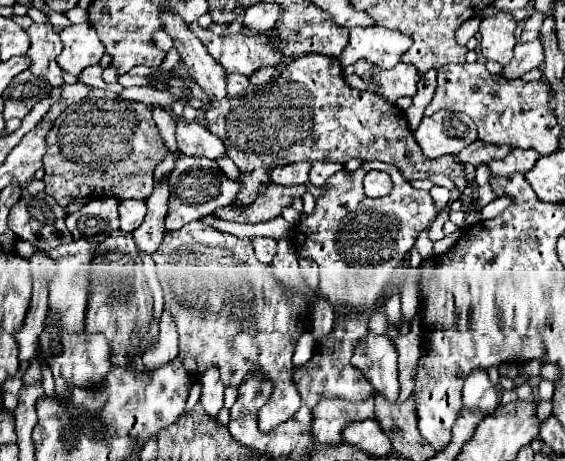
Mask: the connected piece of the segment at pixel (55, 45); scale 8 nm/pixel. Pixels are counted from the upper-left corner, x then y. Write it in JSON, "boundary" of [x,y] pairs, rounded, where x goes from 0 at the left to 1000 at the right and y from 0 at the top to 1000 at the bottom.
{"boundary":[[[88,48],[57,52],[50,61],[50,78],[57,87],[50,108],[50,126],[57,130],[53,152],[64,165],[81,169],[92,187],[110,187],[113,156],[99,134],[99,121],[110,113],[110,91],[106,91],[106,78],[96,69],[92,52]]]}

